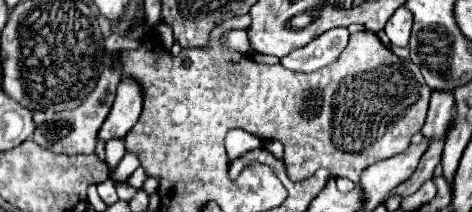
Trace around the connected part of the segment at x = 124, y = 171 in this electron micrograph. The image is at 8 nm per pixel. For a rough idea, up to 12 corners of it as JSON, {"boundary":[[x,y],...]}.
{"boundary":[[127,152],[115,166],[111,178],[127,182],[137,168],[139,158]]}

